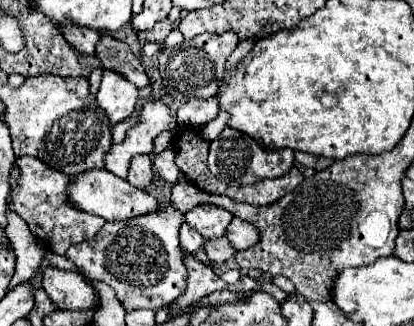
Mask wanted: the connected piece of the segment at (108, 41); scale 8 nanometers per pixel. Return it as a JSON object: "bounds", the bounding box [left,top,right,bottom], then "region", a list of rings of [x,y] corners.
{"bounds":[95,34,153,88],"region":[[[101,34],[101,40],[97,42],[97,48],[95,48],[95,56],[101,60],[103,68],[121,72],[137,88],[145,88],[145,86],[153,84],[153,80],[147,76],[143,64],[131,52],[131,48],[125,42],[115,40],[113,36]]]}

